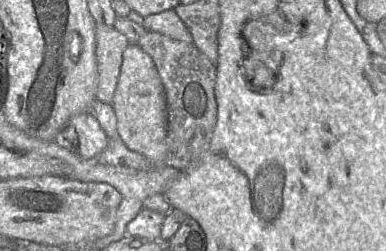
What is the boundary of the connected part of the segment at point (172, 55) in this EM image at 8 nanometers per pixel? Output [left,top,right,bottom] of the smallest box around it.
[137,31,217,171]

